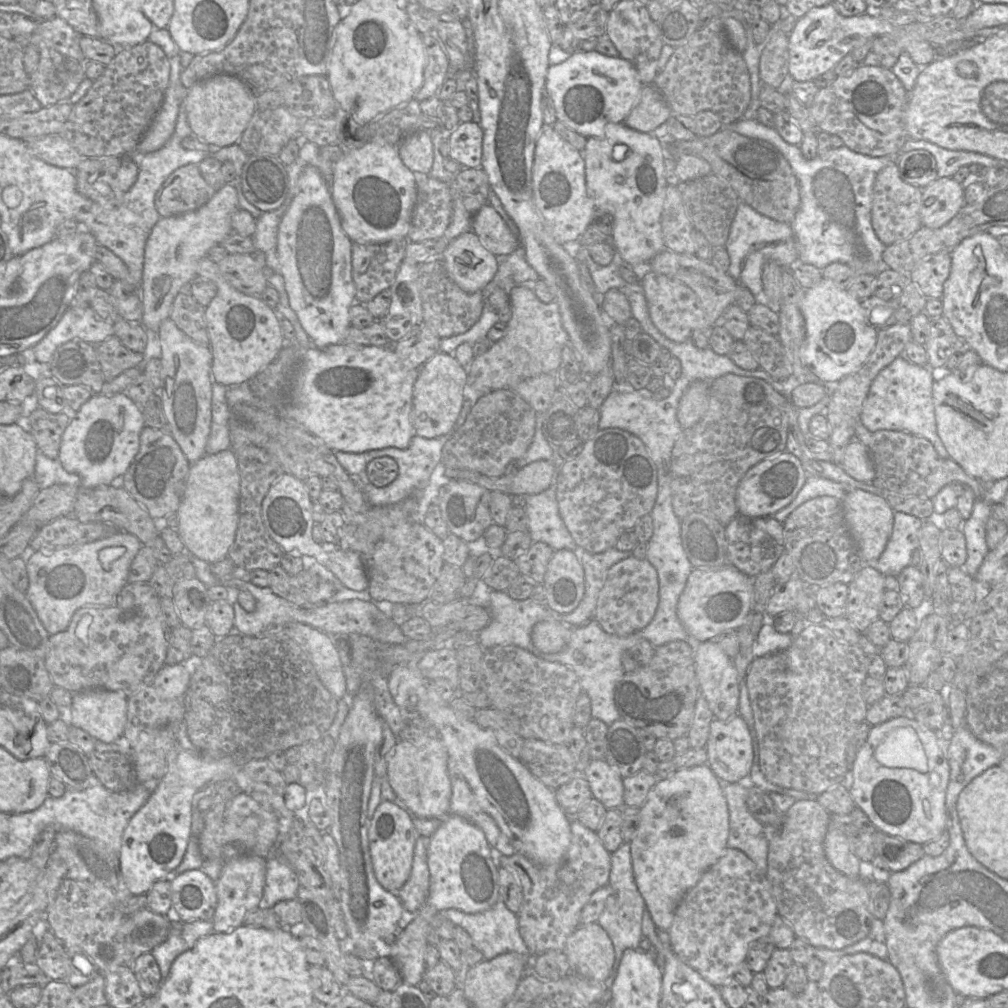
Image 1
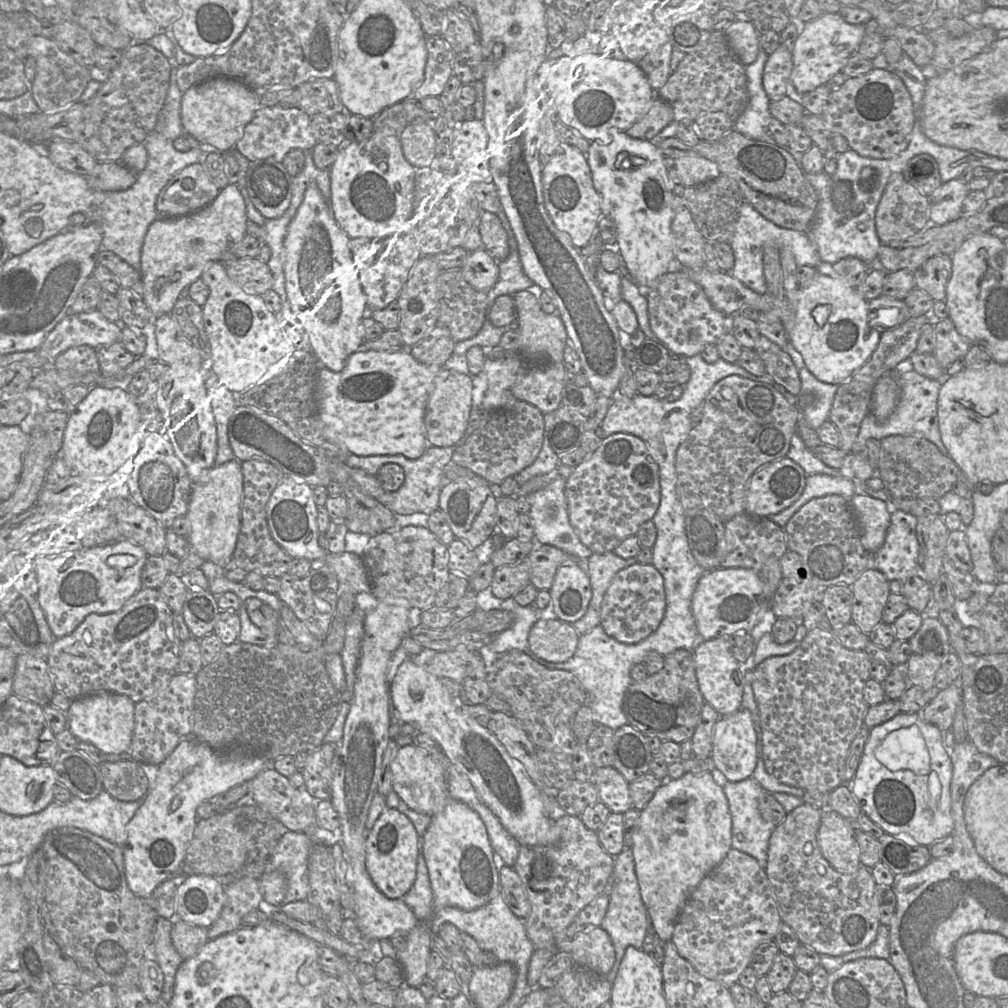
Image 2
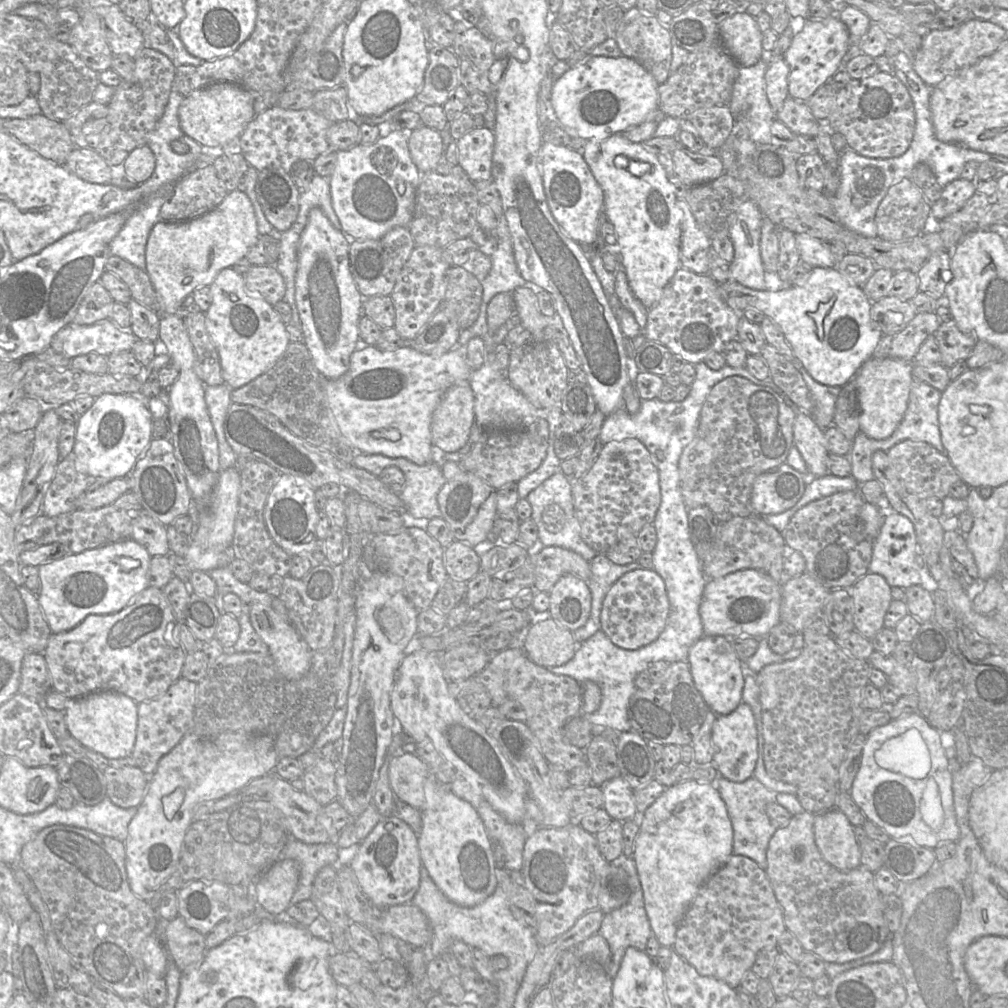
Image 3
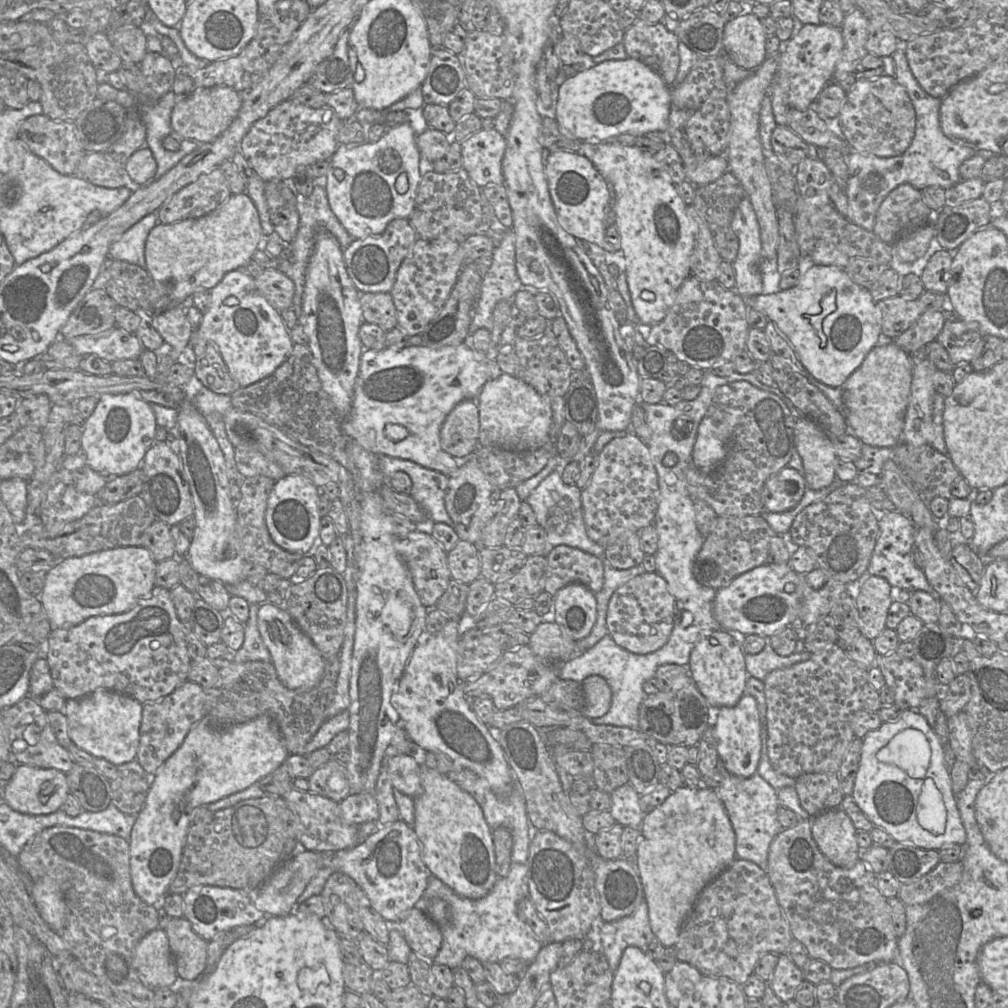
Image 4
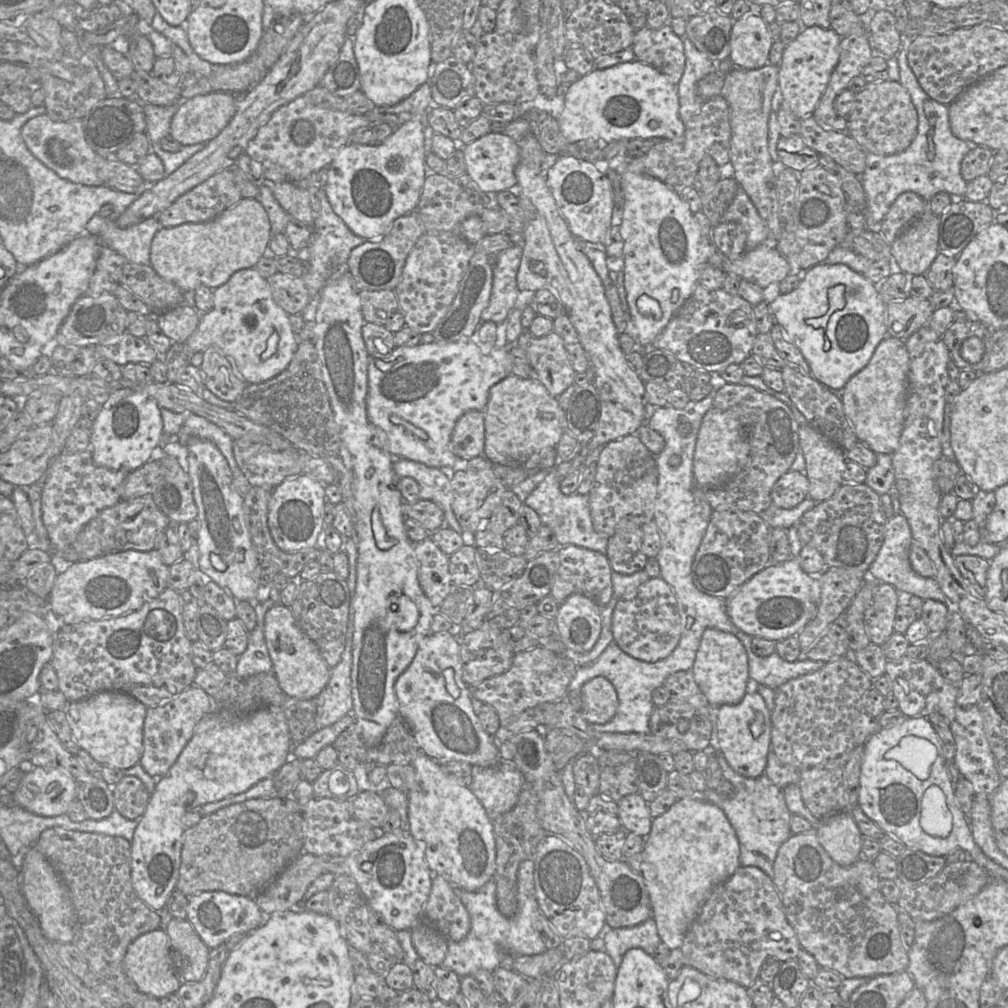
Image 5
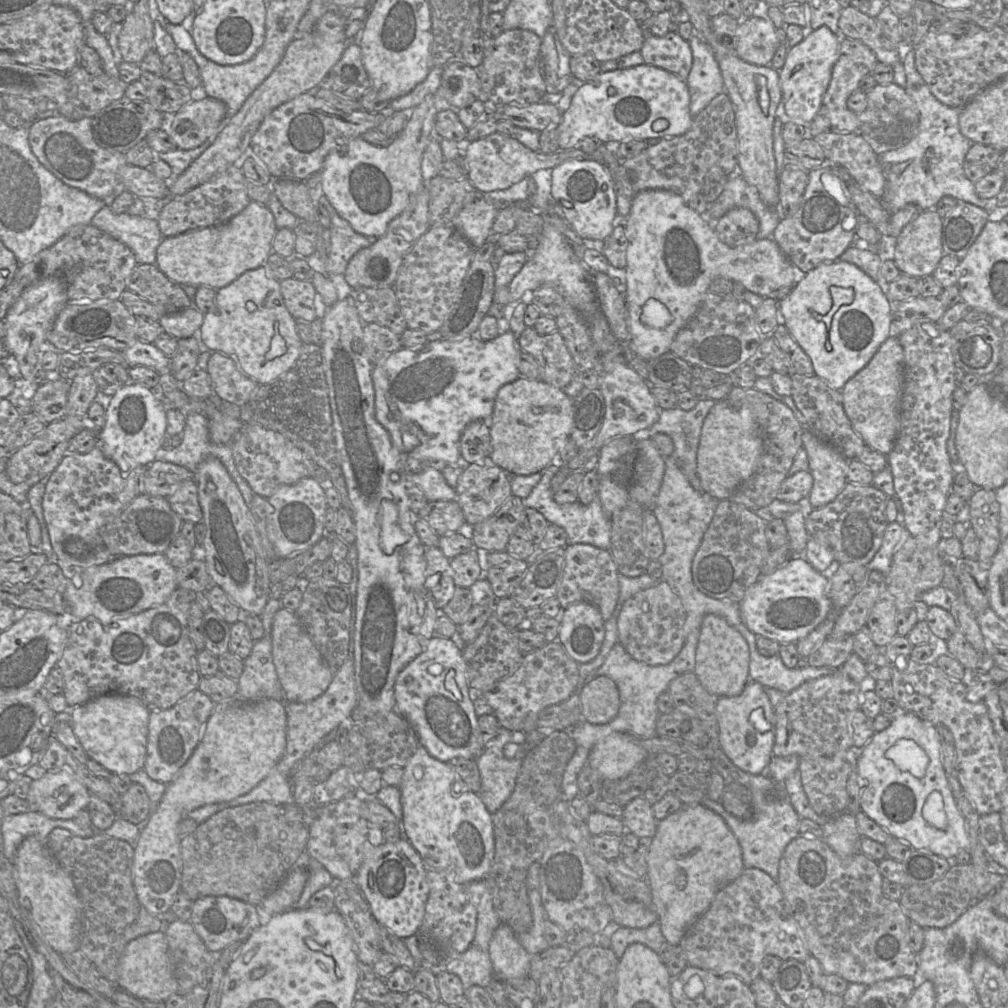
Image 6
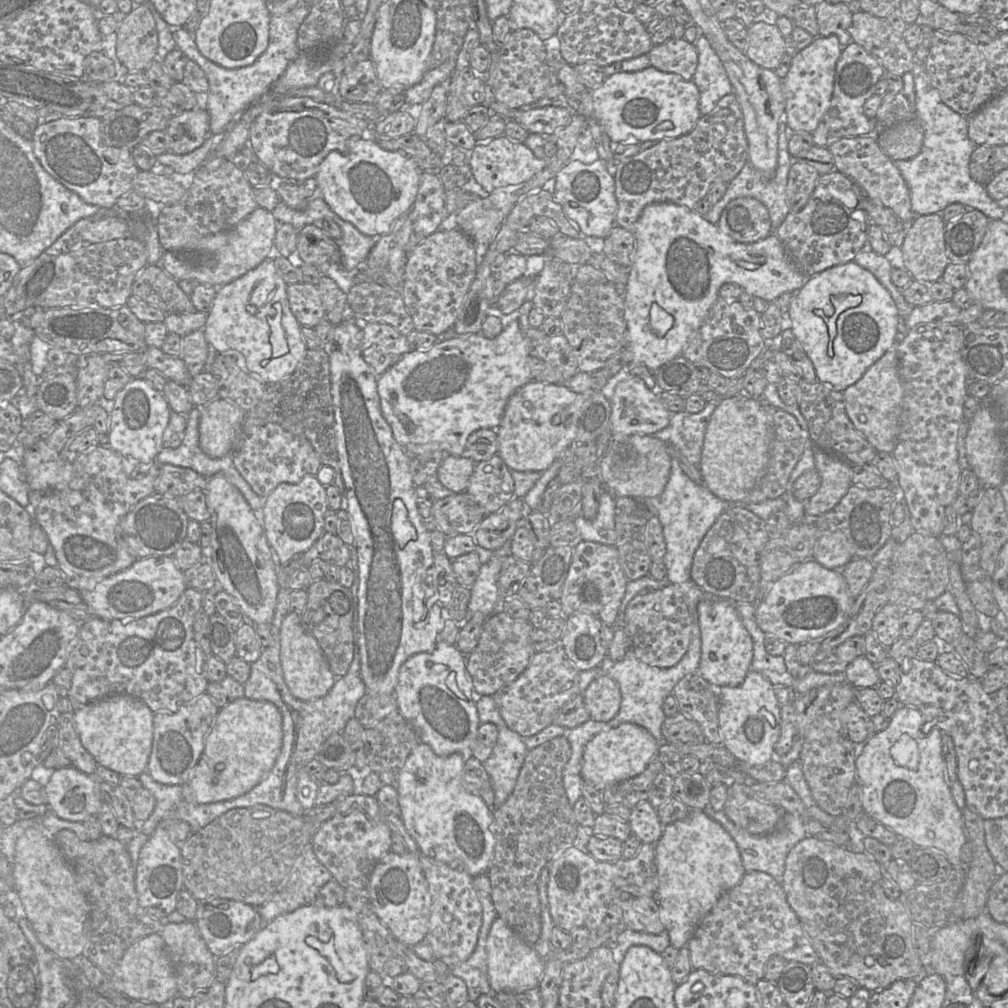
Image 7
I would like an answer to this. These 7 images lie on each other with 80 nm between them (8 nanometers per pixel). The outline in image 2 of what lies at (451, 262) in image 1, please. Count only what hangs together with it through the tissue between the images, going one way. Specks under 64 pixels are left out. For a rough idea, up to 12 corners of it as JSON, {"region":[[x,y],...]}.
{"region":[[483,247],[469,252],[460,269],[471,286],[488,291],[498,261]]}

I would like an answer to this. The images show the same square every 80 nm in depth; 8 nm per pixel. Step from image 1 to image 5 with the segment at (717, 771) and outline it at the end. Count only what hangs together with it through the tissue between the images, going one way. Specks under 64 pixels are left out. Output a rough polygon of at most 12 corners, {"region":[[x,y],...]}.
{"region":[[748,691],[715,707],[718,749],[742,776],[764,774],[772,721]]}

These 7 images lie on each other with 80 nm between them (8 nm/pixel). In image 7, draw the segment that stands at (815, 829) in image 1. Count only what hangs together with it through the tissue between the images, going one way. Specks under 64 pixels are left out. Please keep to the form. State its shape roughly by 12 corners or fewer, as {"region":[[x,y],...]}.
{"region":[[808,835],[781,883],[834,977],[922,970],[884,867]]}

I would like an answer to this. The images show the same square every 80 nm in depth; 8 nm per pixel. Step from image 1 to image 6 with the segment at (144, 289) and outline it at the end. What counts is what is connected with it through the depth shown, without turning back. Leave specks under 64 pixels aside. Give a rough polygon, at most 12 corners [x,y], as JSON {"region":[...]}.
{"region":[[256,201],[228,221],[163,237],[173,282],[223,288],[263,266],[277,232]]}

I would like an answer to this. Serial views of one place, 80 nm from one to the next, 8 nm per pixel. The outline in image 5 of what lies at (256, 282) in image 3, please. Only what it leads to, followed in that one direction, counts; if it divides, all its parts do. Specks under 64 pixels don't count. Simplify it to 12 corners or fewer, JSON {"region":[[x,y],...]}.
{"region":[[276,272],[267,278],[275,303],[288,315],[309,302],[302,278]]}

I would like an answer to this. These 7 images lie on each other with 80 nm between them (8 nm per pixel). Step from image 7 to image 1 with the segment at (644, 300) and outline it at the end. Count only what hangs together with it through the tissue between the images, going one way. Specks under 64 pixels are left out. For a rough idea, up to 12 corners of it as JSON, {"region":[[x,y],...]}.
{"region":[[607,123],[586,185],[641,282],[667,249],[665,147]]}

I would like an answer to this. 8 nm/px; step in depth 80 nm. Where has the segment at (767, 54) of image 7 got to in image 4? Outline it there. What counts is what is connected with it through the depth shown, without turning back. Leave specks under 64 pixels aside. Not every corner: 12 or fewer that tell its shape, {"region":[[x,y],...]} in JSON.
{"region":[[757,16],[724,26],[724,54],[743,69],[766,59]]}

